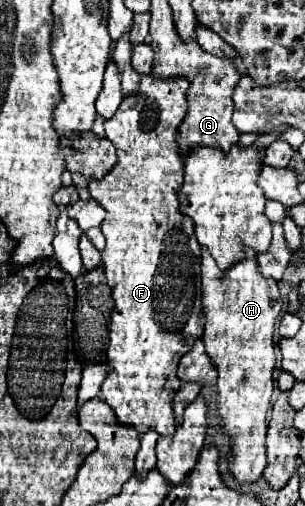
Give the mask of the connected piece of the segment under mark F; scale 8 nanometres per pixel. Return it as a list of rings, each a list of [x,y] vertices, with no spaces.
[[[142,76],[140,80],[140,92],[136,94],[136,98],[132,96],[132,100],[122,100],[116,116],[112,116],[112,120],[106,120],[106,138],[116,146],[118,150],[118,164],[112,168],[112,172],[108,172],[108,176],[104,176],[104,180],[90,180],[88,190],[92,200],[96,200],[104,210],[106,210],[106,218],[100,226],[104,238],[106,238],[106,248],[102,250],[102,268],[106,274],[106,284],[112,288],[112,298],[114,298],[114,310],[112,310],[112,322],[110,322],[110,346],[108,346],[108,376],[102,384],[102,390],[98,394],[98,400],[106,402],[114,412],[120,424],[124,426],[132,426],[138,432],[148,432],[154,430],[160,436],[172,436],[176,430],[176,422],[174,422],[174,410],[172,410],[172,400],[174,394],[180,388],[180,380],[176,376],[178,370],[178,362],[180,358],[194,346],[194,342],[202,336],[202,322],[200,322],[200,244],[196,242],[194,236],[194,228],[192,228],[192,220],[188,220],[188,216],[180,214],[180,202],[176,192],[180,190],[182,184],[182,158],[178,156],[178,148],[176,148],[176,132],[180,126],[180,120],[184,120],[184,112],[186,112],[186,90],[188,90],[188,82],[184,78],[172,78],[172,80],[156,80],[152,76]]]

